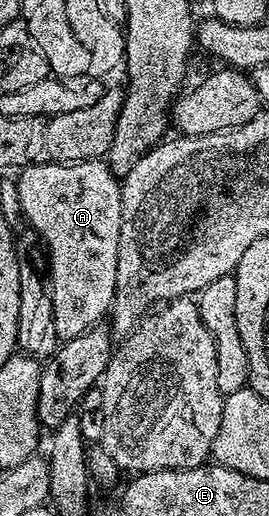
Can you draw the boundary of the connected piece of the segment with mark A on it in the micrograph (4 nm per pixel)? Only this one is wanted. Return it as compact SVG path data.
M103 159L83 160L77 164L32 164L29 168L19 169L16 185L18 186L18 202L20 215L26 221L27 227L33 228L45 248L48 249L48 269L52 275L52 297L54 298L54 330L57 341L67 342L70 338L78 338L88 328L95 328L100 320L109 315L112 306L112 295L116 293L116 279L118 278L118 234L122 234L122 194L121 181L113 174Z

